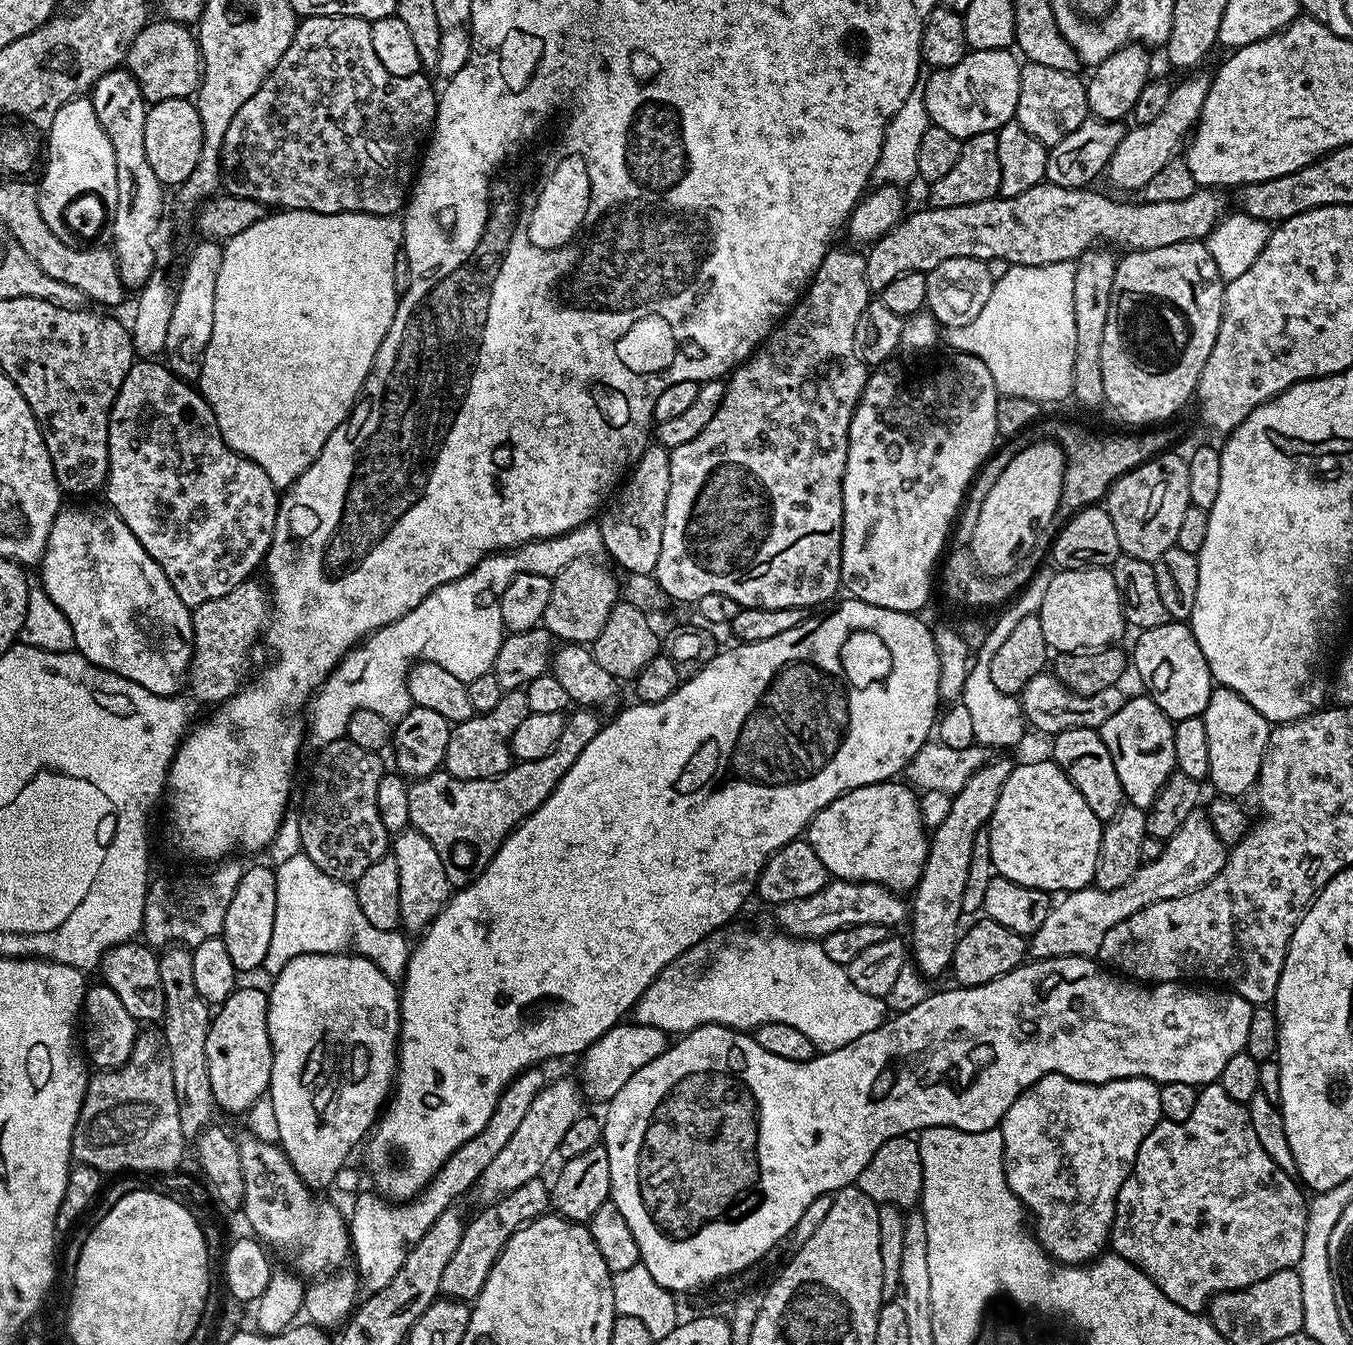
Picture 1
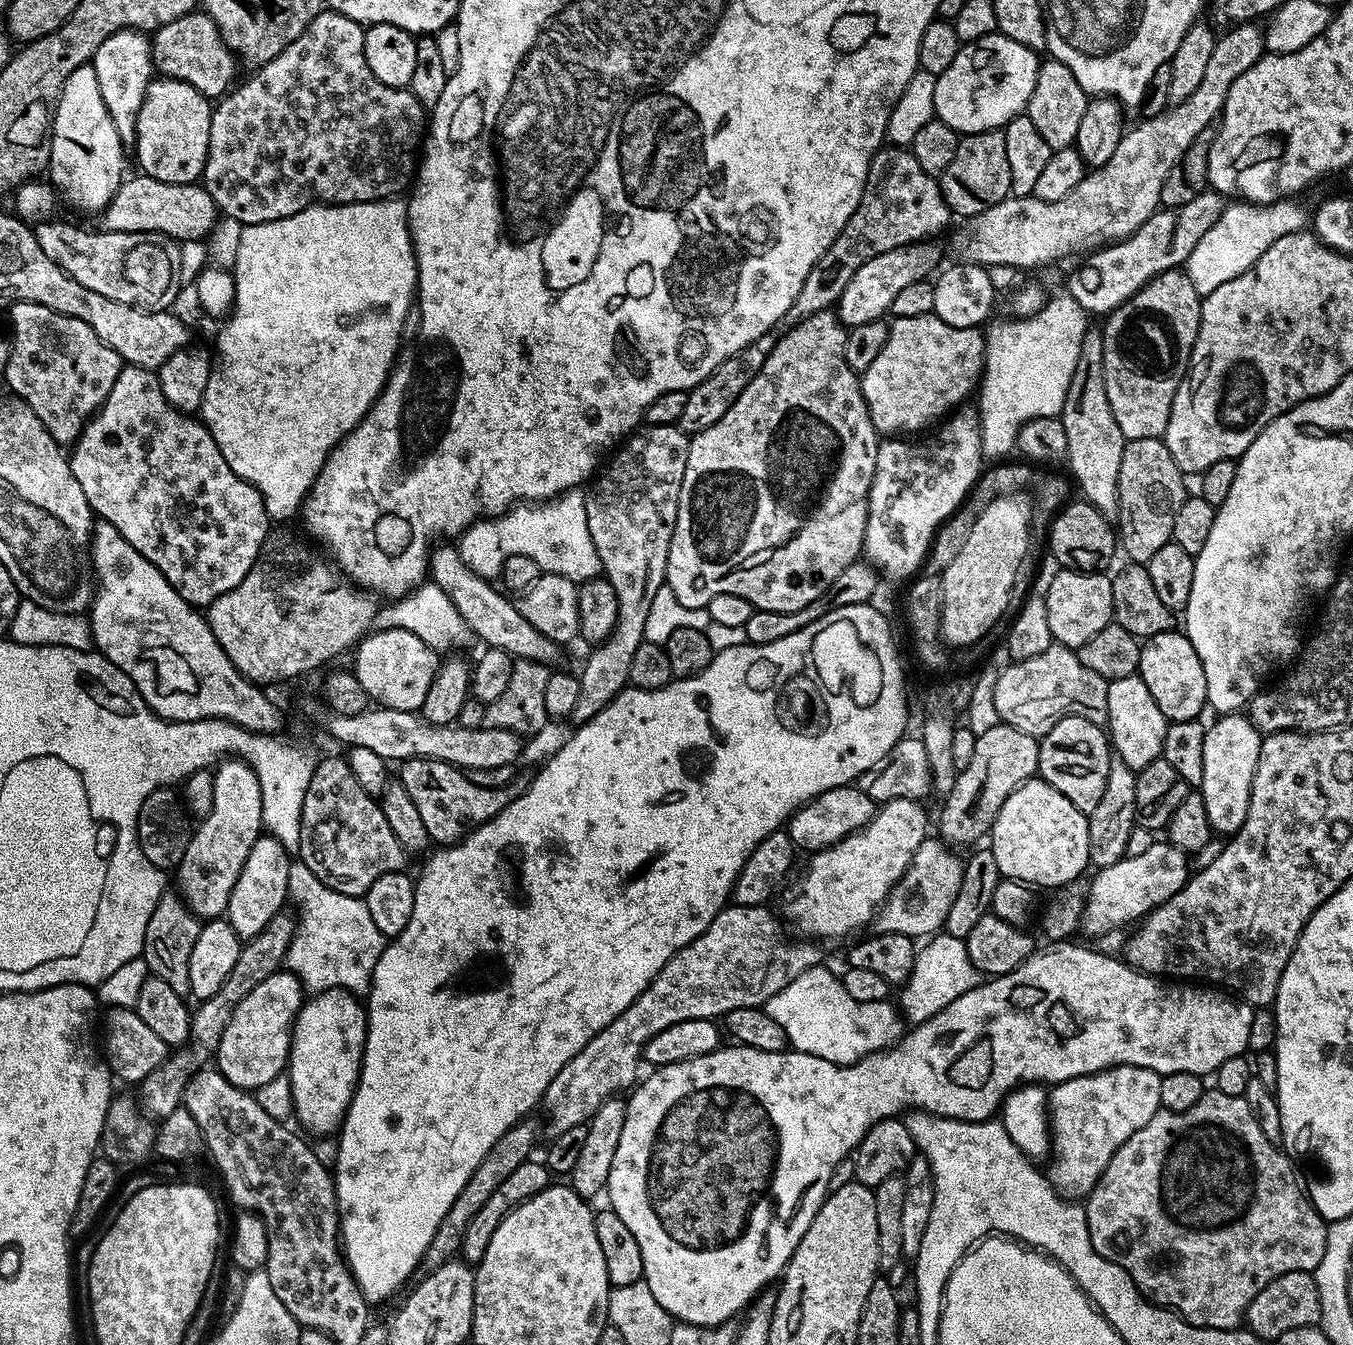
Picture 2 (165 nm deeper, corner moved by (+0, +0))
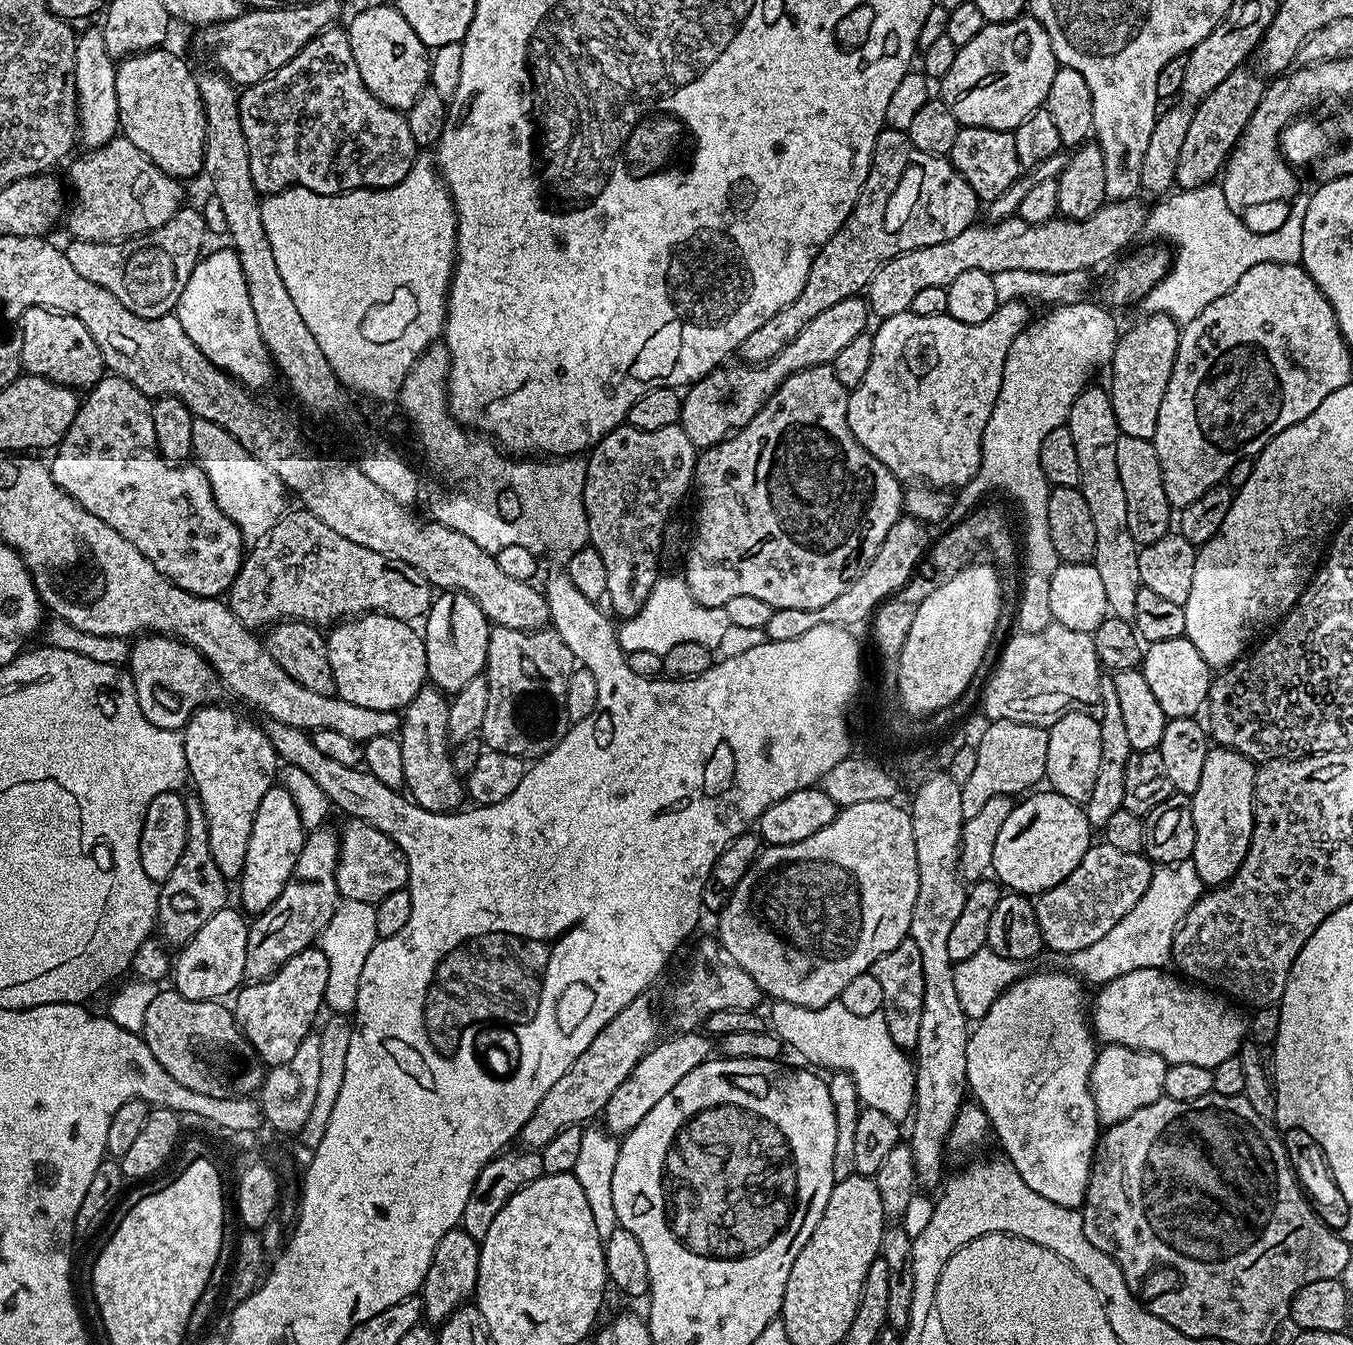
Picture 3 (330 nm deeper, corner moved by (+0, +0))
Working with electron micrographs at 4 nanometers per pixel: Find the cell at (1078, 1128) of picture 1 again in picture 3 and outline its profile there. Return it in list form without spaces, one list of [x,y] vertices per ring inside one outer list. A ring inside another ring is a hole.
[[[1105,1044],[1097,1051],[1090,1074],[1092,1097],[1096,1107],[1096,1119],[1101,1125],[1117,1124],[1134,1110],[1150,1106],[1164,1096],[1164,1083],[1169,1063],[1153,1052],[1139,1052],[1121,1044]]]

